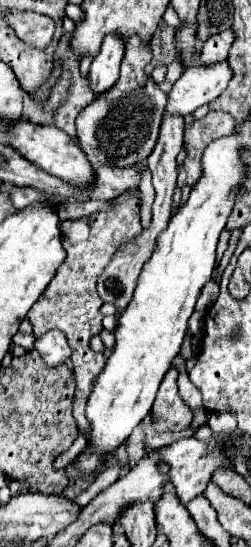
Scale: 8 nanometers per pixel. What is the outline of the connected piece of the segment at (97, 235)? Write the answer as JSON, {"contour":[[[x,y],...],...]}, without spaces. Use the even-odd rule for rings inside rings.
{"contour":[[[136,188],[122,192],[120,196],[116,196],[116,200],[110,200],[110,202],[112,202],[112,208],[108,208],[108,212],[96,212],[96,216],[86,218],[86,224],[88,224],[86,240],[82,240],[82,242],[70,242],[68,238],[62,240],[64,250],[66,250],[64,264],[58,268],[58,272],[52,282],[48,284],[44,294],[36,300],[36,304],[28,312],[28,318],[32,318],[32,326],[34,326],[34,336],[40,336],[52,328],[58,328],[68,338],[68,344],[72,348],[72,364],[74,364],[74,378],[76,378],[72,414],[78,422],[80,432],[84,432],[88,428],[88,422],[84,418],[84,406],[88,400],[88,392],[90,392],[92,382],[96,380],[98,372],[104,368],[104,362],[100,362],[100,356],[94,354],[88,346],[88,340],[94,334],[102,332],[102,318],[104,318],[100,314],[100,306],[104,302],[100,300],[100,296],[96,292],[96,280],[102,274],[102,270],[106,268],[112,254],[122,244],[126,244],[136,234],[140,234],[140,230],[142,230]],[[72,276],[76,278],[76,282],[72,280]]]}

